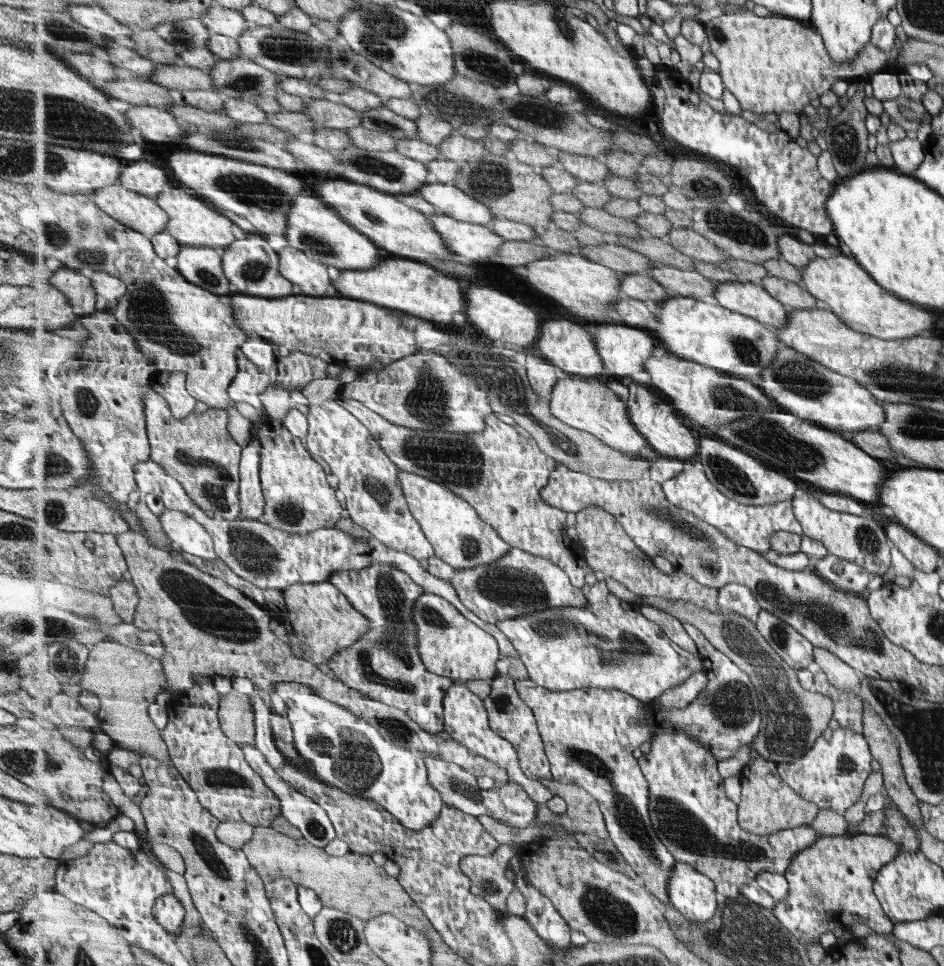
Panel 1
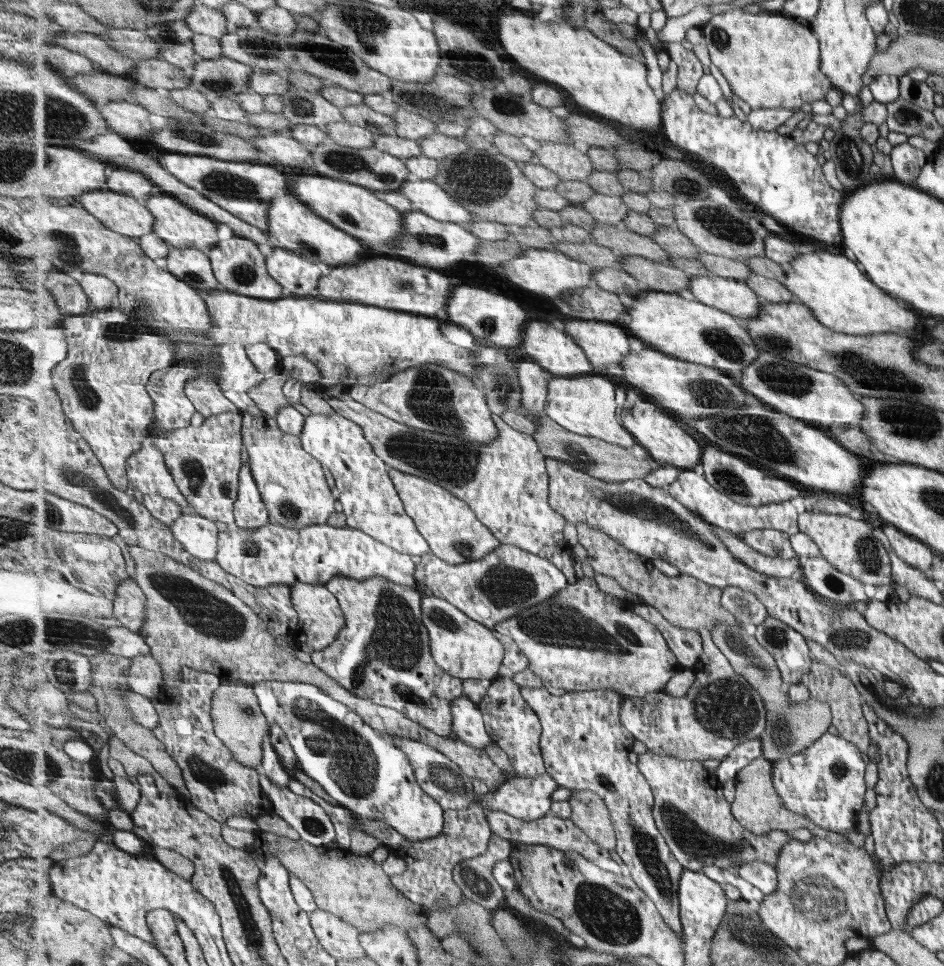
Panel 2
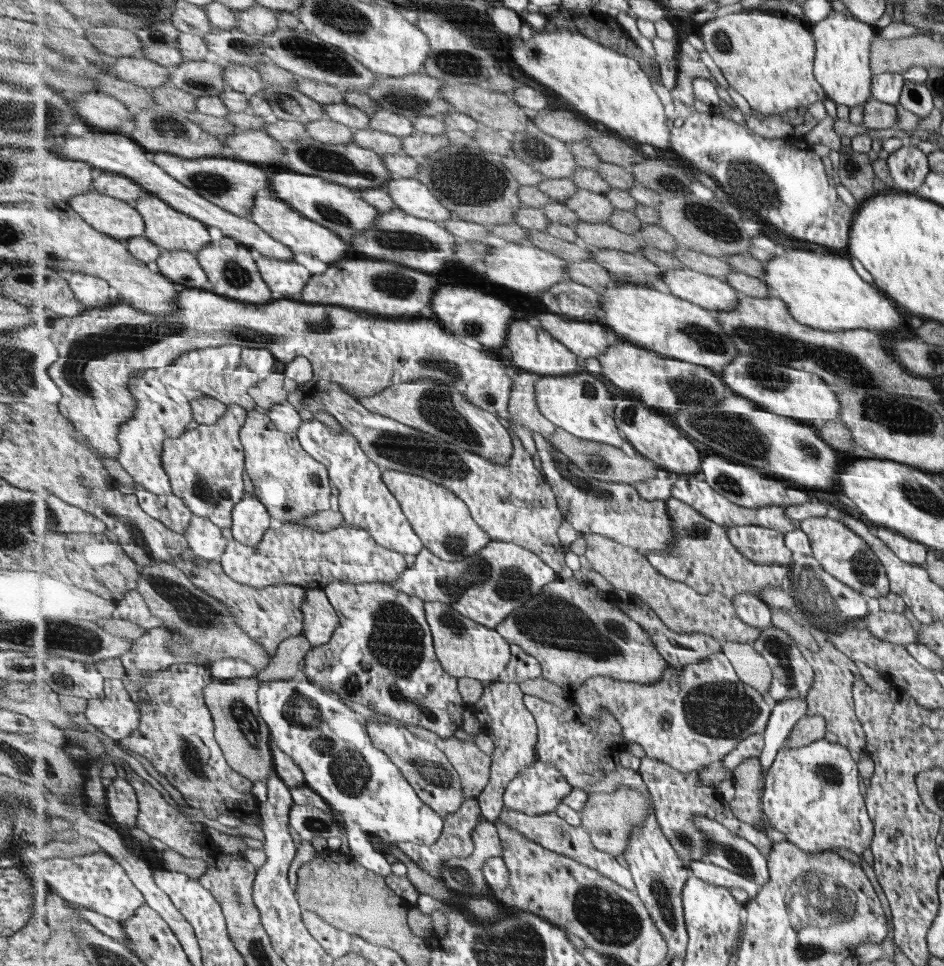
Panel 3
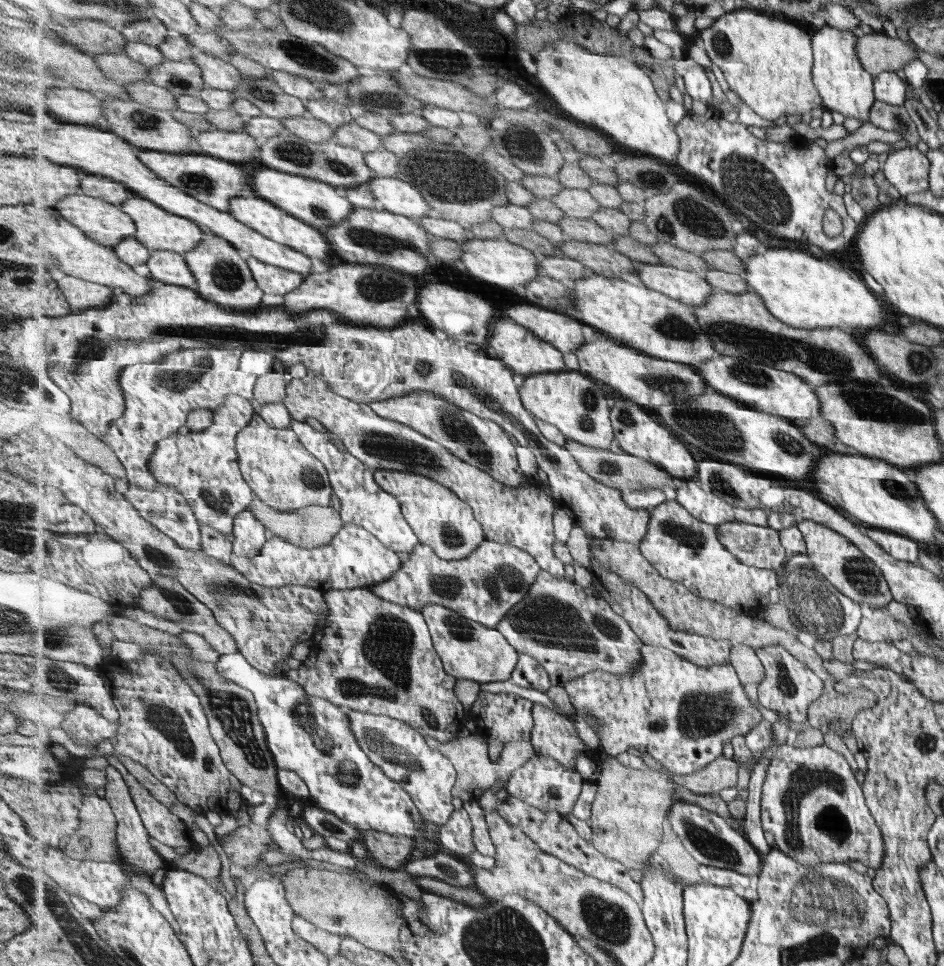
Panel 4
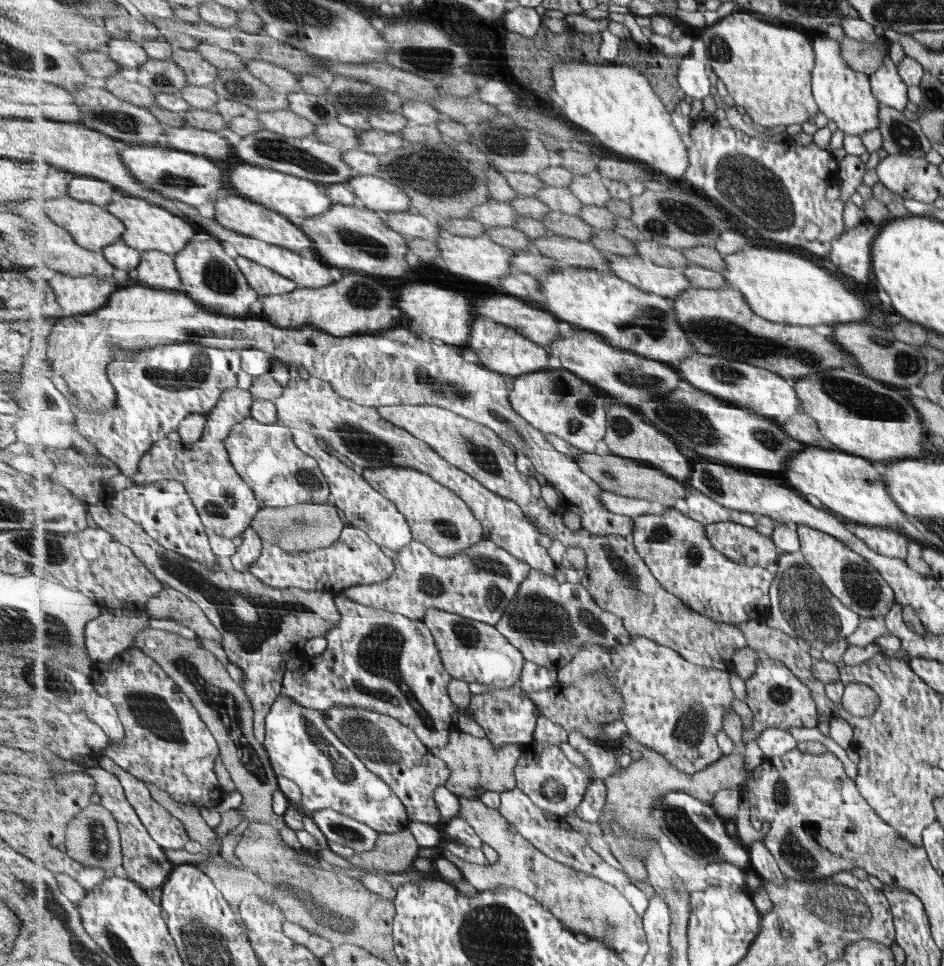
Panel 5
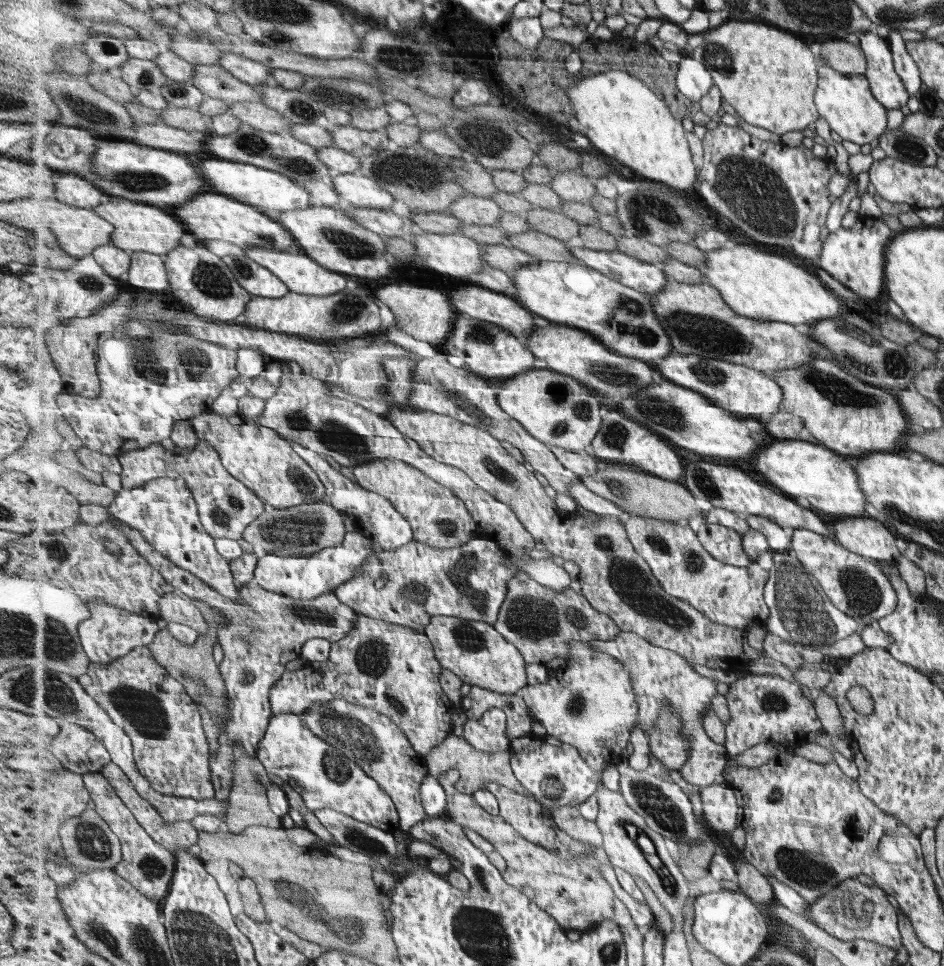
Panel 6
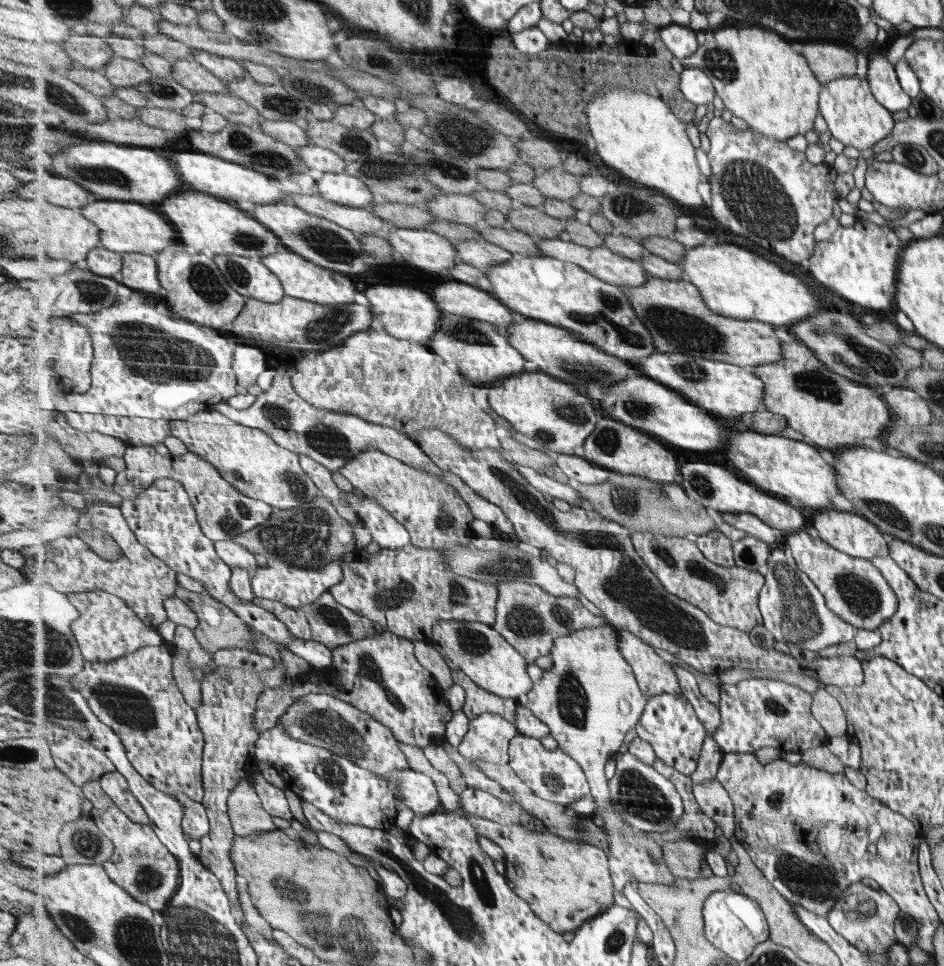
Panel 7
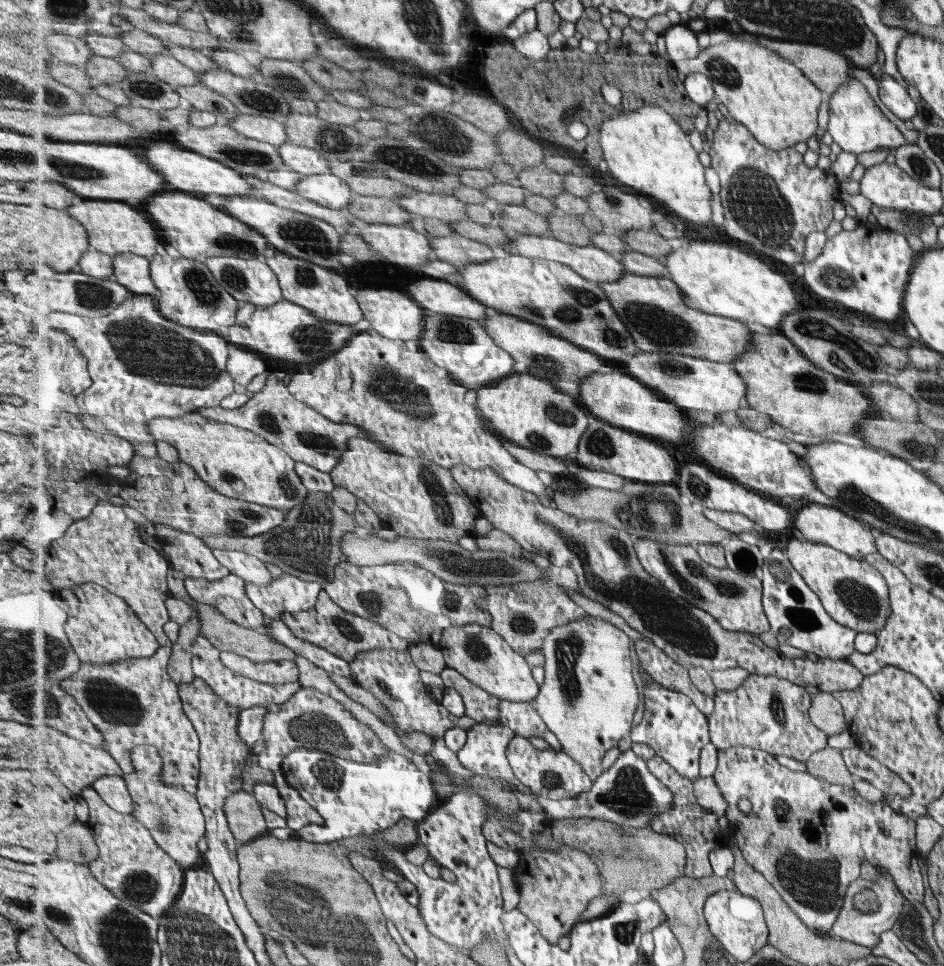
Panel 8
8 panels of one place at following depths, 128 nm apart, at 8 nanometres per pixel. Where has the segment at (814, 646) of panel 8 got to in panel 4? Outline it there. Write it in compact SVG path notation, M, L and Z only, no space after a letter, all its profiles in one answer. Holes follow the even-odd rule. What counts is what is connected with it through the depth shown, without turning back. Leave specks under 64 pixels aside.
M800 554L789 557L783 572L777 572L779 576L780 602L785 602L785 606L792 612L792 621L802 627L797 634L797 640L803 642L805 646L812 647L818 638L833 638L833 636L845 636L853 634L862 623L861 604L857 604L853 598L841 594L840 590L821 571L817 570L812 563L810 555Z

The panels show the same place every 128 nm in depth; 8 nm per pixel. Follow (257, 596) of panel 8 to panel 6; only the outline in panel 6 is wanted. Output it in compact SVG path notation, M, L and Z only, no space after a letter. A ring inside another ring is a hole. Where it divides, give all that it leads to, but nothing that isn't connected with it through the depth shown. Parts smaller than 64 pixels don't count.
M359 531L346 532L339 546L326 548L304 557L287 557L278 554L261 553L254 580L265 590L283 594L293 599L313 599L323 594L335 593L339 586L351 581L366 561L375 553L373 541Z

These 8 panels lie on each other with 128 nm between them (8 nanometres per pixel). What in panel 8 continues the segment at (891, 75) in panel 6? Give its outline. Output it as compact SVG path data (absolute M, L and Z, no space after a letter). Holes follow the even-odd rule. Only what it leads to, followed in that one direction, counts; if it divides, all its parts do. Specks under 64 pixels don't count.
M879 73L878 78L878 96L885 108L903 122L911 120L911 116L917 116L915 115L915 104L913 104L914 99L910 97L903 86L899 86L886 73Z

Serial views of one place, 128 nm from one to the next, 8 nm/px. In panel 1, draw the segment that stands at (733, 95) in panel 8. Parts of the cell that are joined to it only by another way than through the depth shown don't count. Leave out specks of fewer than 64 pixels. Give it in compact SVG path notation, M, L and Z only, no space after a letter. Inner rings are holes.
M752 11L725 13L705 25L710 52L719 60L724 85L739 100L742 110L756 114L802 114L803 108L809 106L811 100L821 98L825 92L829 92L837 80L852 81L867 74L879 73L884 70L889 56L870 42L867 48L861 50L854 63L836 63L829 56L821 34L811 28L805 28L801 21L774 14L761 18Z

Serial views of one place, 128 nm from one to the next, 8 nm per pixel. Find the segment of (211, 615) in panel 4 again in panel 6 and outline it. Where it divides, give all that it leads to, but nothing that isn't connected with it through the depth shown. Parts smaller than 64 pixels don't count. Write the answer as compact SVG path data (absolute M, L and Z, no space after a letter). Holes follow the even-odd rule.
M171 592L161 598L160 616L169 623L176 622L190 626L200 635L210 632L210 624L206 621L203 609L179 592Z

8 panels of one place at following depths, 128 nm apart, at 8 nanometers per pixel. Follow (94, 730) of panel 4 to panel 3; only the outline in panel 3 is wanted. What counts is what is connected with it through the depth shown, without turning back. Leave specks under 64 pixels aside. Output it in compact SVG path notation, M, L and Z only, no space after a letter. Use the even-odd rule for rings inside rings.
M105 678L104 699L87 702L85 717L101 733L123 741L141 727L142 710L119 678Z

